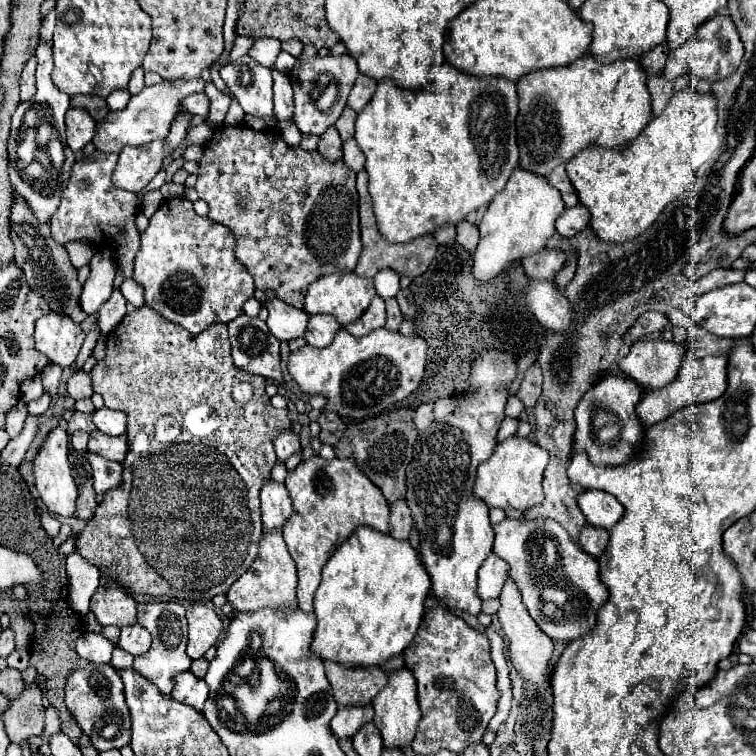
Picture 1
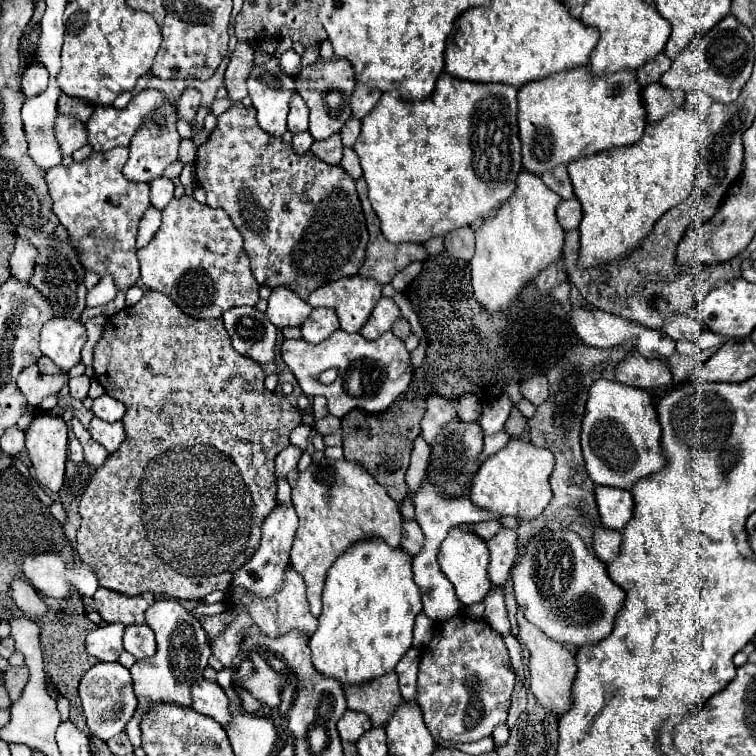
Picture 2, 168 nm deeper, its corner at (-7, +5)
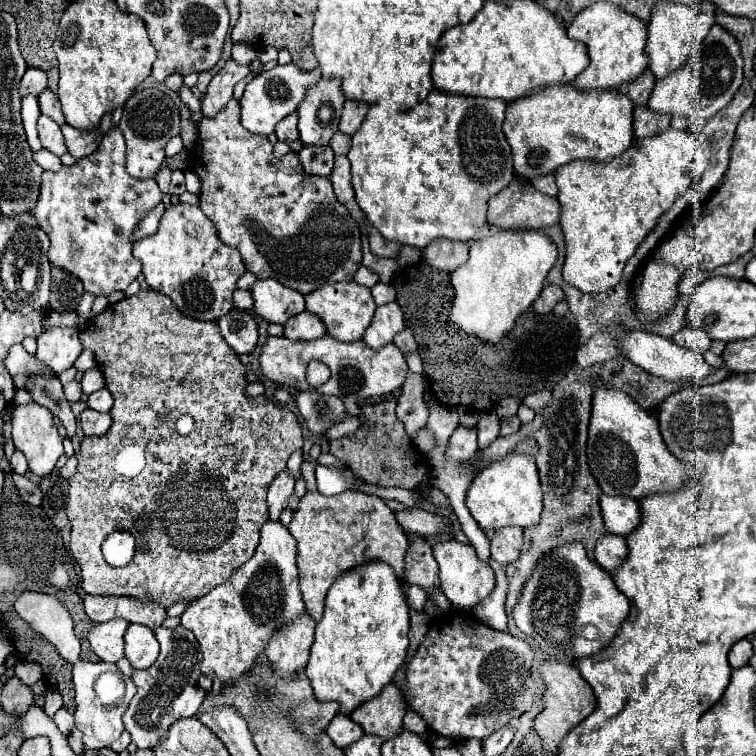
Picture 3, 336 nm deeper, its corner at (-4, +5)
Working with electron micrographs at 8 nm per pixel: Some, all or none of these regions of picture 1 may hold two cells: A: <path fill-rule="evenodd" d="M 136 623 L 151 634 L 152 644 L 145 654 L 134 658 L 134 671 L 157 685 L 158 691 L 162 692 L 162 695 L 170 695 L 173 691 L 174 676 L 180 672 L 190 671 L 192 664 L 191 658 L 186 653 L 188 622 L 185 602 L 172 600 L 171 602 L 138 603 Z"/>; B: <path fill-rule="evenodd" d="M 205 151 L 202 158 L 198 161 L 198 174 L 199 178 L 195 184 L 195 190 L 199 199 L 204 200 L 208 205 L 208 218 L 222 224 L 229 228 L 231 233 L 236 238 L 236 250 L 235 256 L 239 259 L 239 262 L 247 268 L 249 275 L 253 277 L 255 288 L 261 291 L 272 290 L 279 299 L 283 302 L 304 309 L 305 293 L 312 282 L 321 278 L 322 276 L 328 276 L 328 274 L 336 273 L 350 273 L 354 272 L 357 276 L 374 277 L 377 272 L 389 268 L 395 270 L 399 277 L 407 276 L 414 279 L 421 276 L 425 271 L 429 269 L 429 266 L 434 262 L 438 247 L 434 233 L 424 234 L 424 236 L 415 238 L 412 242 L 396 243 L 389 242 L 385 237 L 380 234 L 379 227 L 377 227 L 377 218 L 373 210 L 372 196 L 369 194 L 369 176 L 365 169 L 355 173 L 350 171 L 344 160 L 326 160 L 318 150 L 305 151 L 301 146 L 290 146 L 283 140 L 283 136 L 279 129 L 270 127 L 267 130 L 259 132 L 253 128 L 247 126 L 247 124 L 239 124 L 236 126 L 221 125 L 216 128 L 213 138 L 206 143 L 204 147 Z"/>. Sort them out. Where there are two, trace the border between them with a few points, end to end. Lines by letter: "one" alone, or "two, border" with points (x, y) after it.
A: one
B: two, border (357, 173), (355, 188), (358, 195), (357, 214), (359, 217), (361, 251), (354, 270)

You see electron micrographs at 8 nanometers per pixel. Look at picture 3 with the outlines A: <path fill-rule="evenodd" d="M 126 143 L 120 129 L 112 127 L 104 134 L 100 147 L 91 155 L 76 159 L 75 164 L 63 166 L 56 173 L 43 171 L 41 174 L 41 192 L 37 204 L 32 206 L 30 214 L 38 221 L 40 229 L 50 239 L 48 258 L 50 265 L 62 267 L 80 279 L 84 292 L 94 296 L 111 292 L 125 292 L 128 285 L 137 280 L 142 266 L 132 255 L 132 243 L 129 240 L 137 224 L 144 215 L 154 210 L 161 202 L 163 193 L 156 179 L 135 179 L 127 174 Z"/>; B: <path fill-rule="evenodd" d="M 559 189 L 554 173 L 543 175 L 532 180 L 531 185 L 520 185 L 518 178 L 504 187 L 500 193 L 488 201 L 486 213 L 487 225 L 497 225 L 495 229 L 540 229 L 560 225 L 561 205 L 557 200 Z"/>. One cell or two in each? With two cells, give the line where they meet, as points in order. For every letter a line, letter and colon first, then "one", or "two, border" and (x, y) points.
A: one
B: two, border (531, 185), (542, 194), (556, 197)

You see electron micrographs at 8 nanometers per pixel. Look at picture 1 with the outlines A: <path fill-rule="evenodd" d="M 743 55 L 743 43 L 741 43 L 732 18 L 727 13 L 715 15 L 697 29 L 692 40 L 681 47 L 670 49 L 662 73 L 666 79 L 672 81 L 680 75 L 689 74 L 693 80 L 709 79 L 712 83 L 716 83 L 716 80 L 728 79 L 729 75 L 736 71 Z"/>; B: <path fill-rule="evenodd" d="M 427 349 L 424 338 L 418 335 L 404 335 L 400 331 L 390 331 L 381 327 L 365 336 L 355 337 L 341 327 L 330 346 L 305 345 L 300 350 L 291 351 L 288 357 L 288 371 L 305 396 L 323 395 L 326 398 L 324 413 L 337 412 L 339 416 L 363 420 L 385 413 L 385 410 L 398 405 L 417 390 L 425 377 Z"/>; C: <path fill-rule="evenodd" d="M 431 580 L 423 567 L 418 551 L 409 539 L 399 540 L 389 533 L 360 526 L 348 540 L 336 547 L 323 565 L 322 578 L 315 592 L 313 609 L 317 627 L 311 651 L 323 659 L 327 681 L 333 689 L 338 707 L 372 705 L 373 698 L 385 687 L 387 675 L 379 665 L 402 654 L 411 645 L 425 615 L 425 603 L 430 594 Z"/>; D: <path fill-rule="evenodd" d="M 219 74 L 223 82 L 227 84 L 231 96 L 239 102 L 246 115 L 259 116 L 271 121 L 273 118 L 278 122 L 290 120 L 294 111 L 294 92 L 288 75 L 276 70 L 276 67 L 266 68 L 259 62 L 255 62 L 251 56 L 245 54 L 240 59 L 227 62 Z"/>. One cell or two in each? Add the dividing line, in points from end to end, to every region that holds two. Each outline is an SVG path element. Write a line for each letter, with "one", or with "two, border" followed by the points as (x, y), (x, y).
A: one
B: one
C: two, border (323, 660), (330, 659), (346, 666), (378, 665)
D: two, border (270, 68), (273, 93), (274, 117)

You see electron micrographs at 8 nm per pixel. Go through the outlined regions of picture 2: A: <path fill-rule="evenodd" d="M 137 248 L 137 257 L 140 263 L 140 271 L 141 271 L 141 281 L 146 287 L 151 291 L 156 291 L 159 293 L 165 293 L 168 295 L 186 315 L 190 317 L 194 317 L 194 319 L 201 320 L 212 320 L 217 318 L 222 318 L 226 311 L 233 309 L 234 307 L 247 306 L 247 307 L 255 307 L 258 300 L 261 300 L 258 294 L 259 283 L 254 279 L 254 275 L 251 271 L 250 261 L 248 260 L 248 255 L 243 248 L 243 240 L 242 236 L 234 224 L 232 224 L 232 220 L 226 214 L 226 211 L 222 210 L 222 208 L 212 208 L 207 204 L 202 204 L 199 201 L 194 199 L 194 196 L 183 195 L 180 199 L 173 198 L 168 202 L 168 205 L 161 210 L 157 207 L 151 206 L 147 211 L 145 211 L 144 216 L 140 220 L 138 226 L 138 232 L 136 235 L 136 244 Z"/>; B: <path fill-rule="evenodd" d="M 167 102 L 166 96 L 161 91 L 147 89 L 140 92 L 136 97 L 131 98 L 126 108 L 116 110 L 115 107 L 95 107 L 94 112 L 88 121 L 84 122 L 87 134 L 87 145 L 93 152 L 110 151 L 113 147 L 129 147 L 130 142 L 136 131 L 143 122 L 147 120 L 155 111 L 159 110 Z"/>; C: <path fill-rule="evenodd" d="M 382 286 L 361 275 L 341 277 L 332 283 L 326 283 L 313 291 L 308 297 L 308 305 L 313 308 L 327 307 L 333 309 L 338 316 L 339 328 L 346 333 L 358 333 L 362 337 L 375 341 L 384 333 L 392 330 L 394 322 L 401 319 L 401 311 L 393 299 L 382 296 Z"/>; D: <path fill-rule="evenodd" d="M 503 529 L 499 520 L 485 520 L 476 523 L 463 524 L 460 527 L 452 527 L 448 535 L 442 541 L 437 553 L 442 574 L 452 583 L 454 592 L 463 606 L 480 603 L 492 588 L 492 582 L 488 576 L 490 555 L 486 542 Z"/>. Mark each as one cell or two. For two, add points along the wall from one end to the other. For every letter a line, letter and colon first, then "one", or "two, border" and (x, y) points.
A: two, border (162, 210), (160, 224), (155, 233), (146, 244), (137, 249)
B: one
C: two, border (383, 296), (375, 303), (369, 317), (359, 331)
D: two, border (460, 527), (465, 527), (485, 542)

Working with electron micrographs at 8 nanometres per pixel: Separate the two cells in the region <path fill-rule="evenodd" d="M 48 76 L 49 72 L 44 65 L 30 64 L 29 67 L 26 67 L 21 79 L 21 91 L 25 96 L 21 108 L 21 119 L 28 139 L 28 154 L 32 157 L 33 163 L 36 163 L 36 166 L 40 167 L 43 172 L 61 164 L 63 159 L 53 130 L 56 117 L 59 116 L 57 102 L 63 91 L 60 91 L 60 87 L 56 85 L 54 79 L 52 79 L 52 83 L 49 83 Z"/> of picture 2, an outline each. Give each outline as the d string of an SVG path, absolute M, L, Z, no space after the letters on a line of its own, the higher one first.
M29 65L21 79L21 91L25 98L43 93L49 84L49 72L44 65Z
M52 79L43 93L25 98L21 108L23 129L28 139L28 154L43 172L61 164L63 159L53 130L56 117L59 116L57 102L62 93Z

